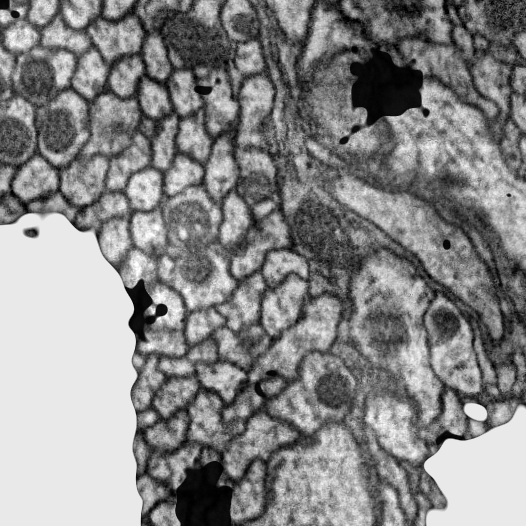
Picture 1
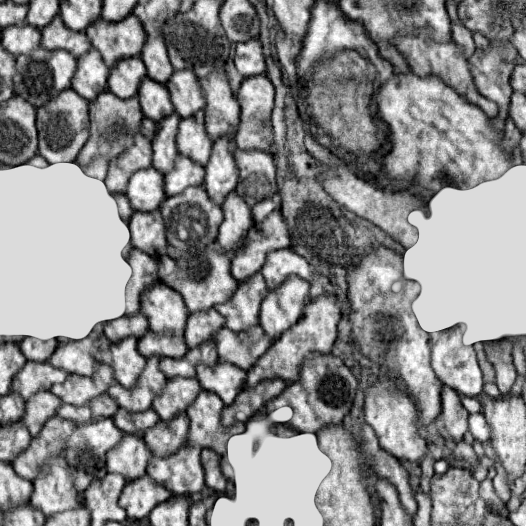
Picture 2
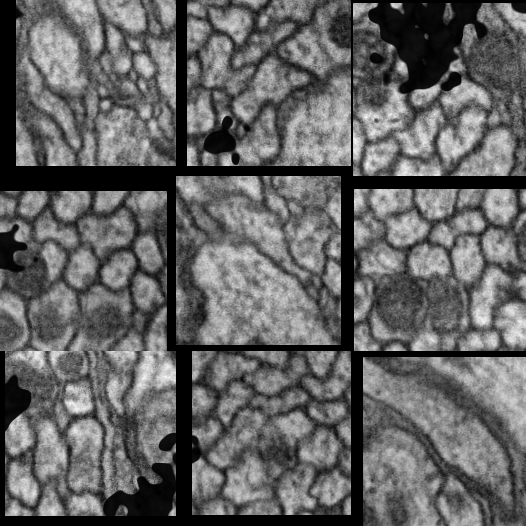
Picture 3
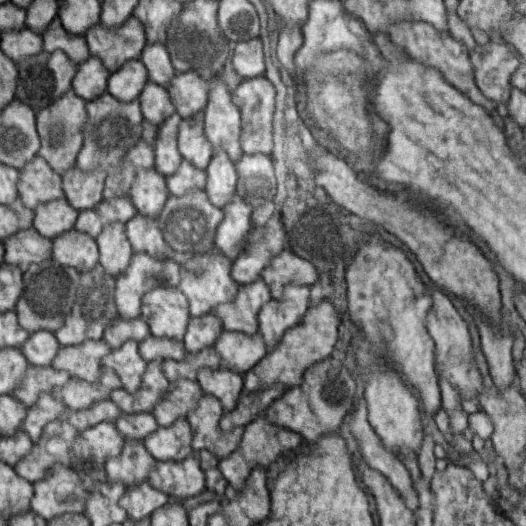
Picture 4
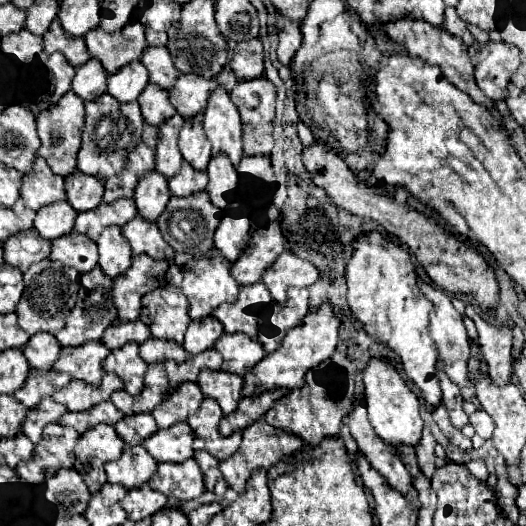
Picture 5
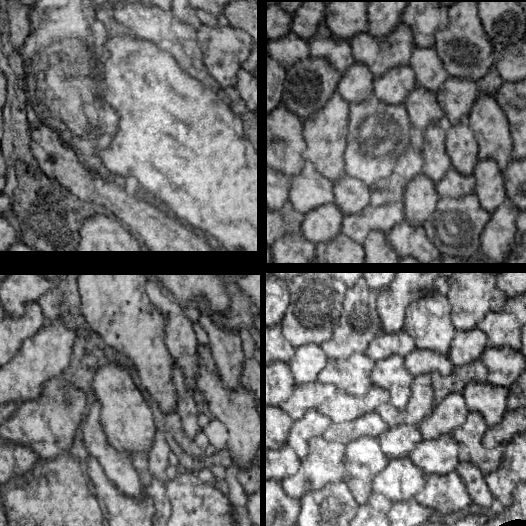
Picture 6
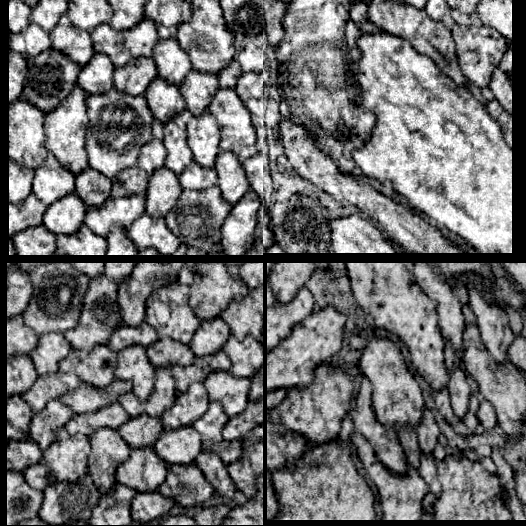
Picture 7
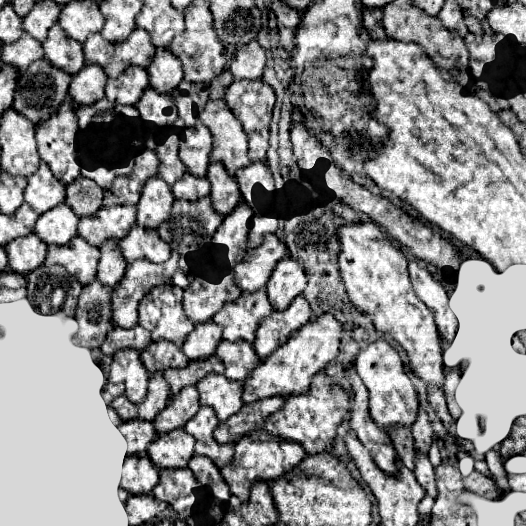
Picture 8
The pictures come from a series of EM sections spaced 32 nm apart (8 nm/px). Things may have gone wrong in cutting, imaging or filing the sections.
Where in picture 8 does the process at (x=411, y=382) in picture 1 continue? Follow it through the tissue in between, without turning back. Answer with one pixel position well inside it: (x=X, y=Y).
(x=375, y=273)

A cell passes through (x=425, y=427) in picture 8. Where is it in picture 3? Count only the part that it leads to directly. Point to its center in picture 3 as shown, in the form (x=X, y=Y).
(x=92, y=101)

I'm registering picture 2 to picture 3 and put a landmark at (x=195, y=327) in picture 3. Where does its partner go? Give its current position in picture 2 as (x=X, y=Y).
(x=381, y=158)

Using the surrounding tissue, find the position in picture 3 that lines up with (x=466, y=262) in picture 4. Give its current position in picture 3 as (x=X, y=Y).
(x=478, y=443)

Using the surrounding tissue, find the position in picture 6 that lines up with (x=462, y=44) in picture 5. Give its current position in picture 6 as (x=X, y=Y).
(x=193, y=31)

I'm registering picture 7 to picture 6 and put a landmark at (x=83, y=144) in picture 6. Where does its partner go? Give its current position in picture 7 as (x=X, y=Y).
(x=338, y=146)

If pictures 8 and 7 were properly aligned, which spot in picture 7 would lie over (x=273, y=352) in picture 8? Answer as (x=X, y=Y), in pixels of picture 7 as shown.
(x=276, y=346)

